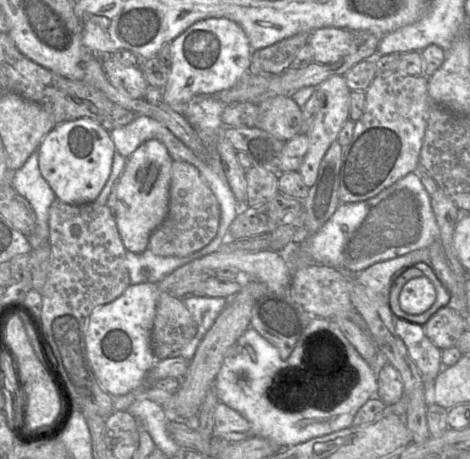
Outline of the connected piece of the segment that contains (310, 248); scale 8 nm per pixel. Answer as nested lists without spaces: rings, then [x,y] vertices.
[[[413,171],[382,190],[378,195],[361,202],[340,203],[334,214],[314,235],[296,244],[294,250],[305,251],[316,264],[332,266],[338,270],[359,274],[375,263],[393,259],[409,252],[428,248],[440,237],[440,229],[431,206],[430,195],[417,172]]]

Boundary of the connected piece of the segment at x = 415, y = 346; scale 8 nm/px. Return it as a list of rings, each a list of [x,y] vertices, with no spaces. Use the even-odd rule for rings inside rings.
[[[395,318],[394,326],[423,379],[432,383],[442,369],[442,350],[425,335],[422,325]]]

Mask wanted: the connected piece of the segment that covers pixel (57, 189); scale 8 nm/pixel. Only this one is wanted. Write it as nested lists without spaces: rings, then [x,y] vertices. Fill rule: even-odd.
[[[79,118],[56,125],[38,147],[39,170],[62,202],[71,205],[93,203],[112,169],[115,146],[107,131],[90,118]]]

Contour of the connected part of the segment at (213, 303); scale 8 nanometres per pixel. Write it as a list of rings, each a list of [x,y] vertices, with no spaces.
[[[190,295],[182,300],[196,322],[196,334],[185,346],[174,351],[170,357],[183,357],[191,360],[217,316],[228,304],[229,299]]]

